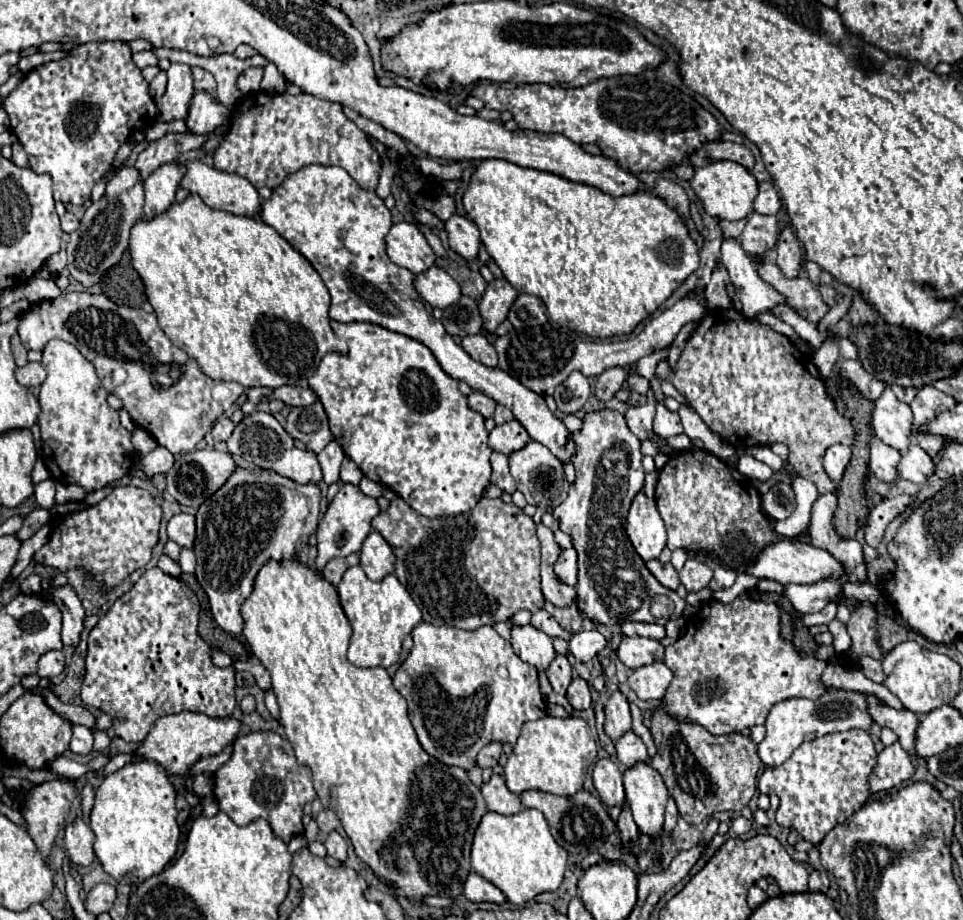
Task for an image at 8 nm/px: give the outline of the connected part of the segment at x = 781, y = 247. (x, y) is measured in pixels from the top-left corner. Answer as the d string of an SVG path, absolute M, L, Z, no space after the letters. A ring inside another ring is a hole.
M790 226L780 232L778 240L778 256L776 256L776 266L782 270L786 278L798 278L802 272L802 248L798 244L798 238L792 234Z

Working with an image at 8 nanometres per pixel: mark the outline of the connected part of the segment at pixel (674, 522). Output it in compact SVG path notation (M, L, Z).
M684 450L670 456L666 466L660 470L660 480L656 486L656 504L668 530L670 550L686 548L694 552L712 552L716 554L714 560L724 568L738 568L744 562L752 562L756 554L774 538L768 518L760 508L758 490L752 486L750 480L744 480L736 468L716 458L708 450Z

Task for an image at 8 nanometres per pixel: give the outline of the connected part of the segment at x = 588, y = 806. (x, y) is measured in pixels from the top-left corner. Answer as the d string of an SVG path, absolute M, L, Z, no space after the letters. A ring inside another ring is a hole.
M530 790L530 792L522 794L522 800L524 800L526 808L536 808L546 816L554 840L564 850L568 850L570 854L596 852L598 844L600 842L604 844L618 830L616 822L608 816L604 804L598 798L594 798L590 792L586 792L586 790L580 790L578 794L568 796L568 798L554 796L554 794L548 794L548 792L540 792L540 790Z

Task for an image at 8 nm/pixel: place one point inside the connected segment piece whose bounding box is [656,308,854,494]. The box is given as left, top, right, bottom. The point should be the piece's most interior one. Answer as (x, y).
(732, 372)

